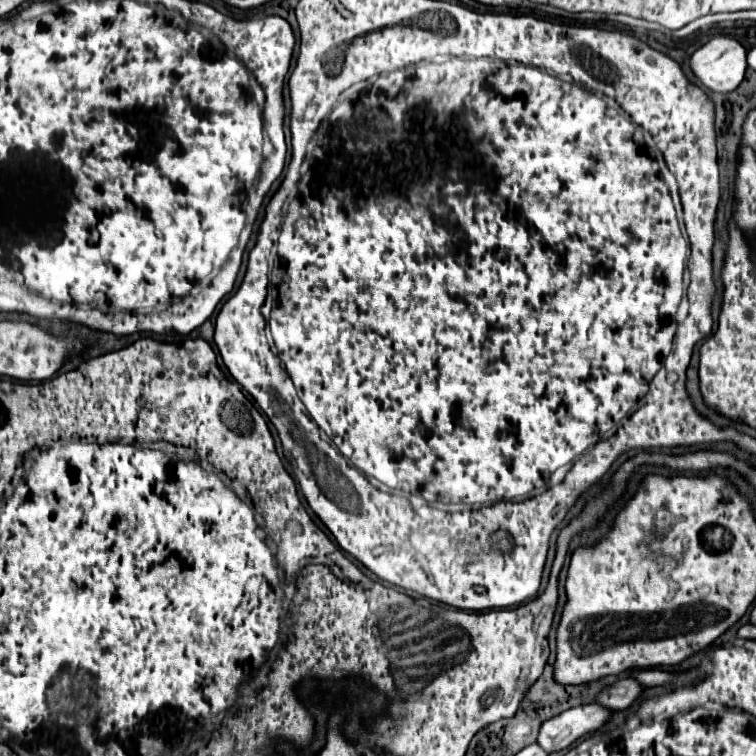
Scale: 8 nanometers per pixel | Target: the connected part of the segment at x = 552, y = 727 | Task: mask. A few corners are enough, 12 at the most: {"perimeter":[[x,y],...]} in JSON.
{"perimeter":[[577,706],[543,722],[537,744],[547,752],[599,730],[611,712]]}

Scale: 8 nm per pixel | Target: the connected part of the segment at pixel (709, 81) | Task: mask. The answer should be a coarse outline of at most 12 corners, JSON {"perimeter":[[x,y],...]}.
{"perimeter":[[717,36],[693,52],[701,88],[733,92],[745,76],[747,50]]}

